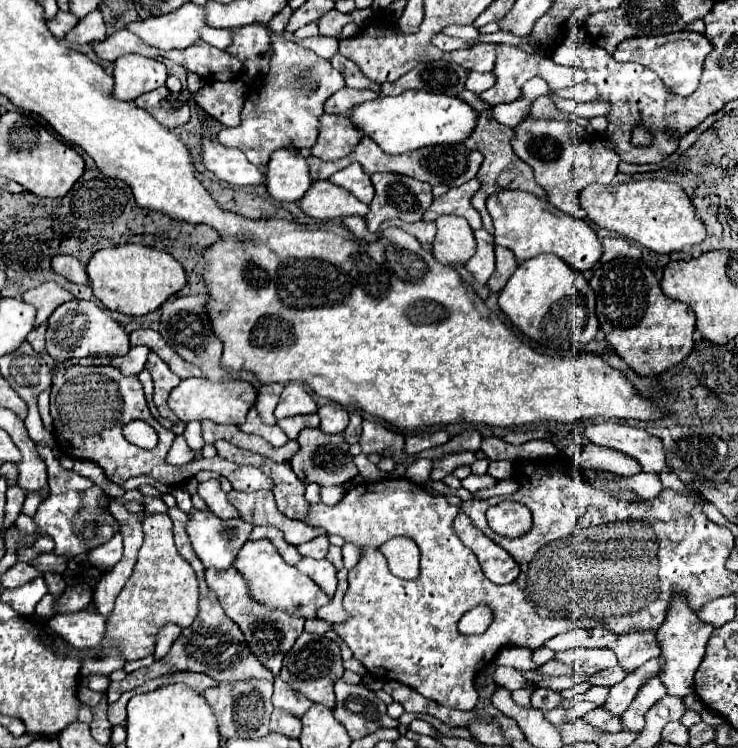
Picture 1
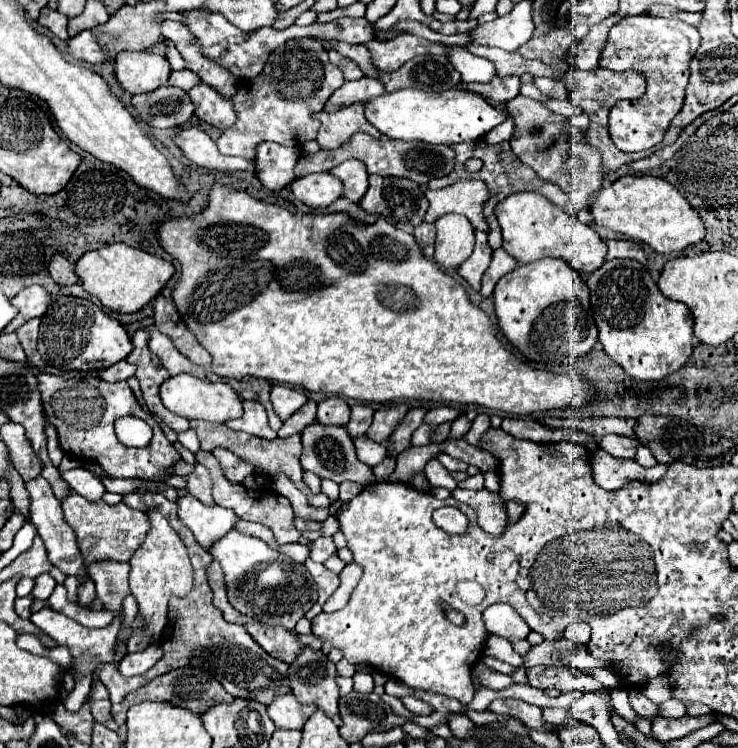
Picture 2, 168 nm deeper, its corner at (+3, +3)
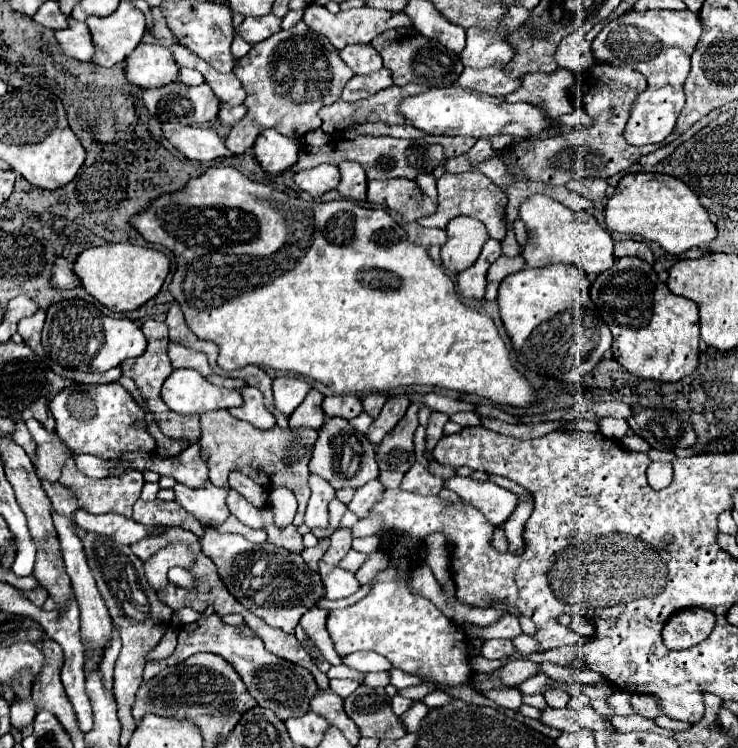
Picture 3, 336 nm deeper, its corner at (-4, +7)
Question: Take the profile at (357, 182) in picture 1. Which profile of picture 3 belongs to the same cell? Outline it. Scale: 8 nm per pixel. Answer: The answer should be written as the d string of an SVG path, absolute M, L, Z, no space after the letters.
M344 161L338 167L340 167L340 175L342 175L342 181L338 185L338 193L346 199L364 201L366 199L366 185L368 185L364 167L356 161Z

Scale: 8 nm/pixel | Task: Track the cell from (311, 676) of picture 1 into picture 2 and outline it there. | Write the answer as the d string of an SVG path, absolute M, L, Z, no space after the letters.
M305 647L297 661L289 665L289 681L297 701L305 705L317 705L335 721L335 725L341 725L337 709L339 687L335 677L335 663L331 663L323 651L313 651L309 647Z

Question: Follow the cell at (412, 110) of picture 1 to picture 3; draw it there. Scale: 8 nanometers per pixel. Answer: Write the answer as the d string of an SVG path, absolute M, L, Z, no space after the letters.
M440 87L428 89L418 95L404 97L398 105L398 113L408 125L430 133L430 135L450 135L450 137L494 137L494 135L516 135L516 137L536 137L548 127L550 119L544 119L544 111L528 103L506 103L502 97L492 97L478 91L468 91L462 87Z

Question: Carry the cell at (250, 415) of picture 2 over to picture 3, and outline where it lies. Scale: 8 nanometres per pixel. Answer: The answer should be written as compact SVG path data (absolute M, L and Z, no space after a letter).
M244 387L242 389L242 397L244 397L244 405L238 409L232 409L232 417L248 421L250 425L254 425L256 429L272 429L276 427L276 419L274 415L264 407L264 397L258 389L254 387Z

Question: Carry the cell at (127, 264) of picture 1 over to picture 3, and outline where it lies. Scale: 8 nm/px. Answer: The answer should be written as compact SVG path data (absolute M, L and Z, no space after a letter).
M108 243L102 247L90 247L82 251L74 263L74 273L80 277L82 287L114 313L134 311L156 297L168 271L170 259L164 253L132 243Z

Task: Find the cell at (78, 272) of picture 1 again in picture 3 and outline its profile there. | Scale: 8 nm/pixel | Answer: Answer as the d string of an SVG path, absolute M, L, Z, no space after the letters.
M58 257L52 269L52 285L56 289L72 289L80 285L80 279L72 271L72 263L66 261L64 257Z

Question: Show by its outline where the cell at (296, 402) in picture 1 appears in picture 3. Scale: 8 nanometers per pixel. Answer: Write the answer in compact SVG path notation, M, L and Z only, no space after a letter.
M276 377L272 387L274 387L274 405L286 417L292 415L292 411L304 401L308 391L312 389L308 381L296 377Z

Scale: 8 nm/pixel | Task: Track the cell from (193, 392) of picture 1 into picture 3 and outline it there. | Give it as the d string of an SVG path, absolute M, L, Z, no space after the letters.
M194 369L174 371L162 385L162 399L180 415L232 409L244 403L240 391L212 385Z

